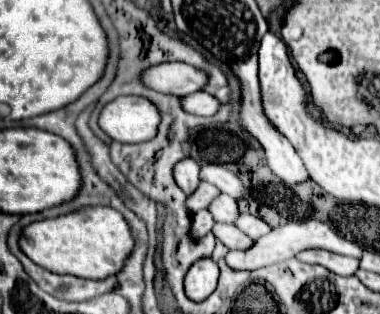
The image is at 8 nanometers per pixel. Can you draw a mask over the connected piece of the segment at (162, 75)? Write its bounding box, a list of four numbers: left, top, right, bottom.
[142,63,208,97]

